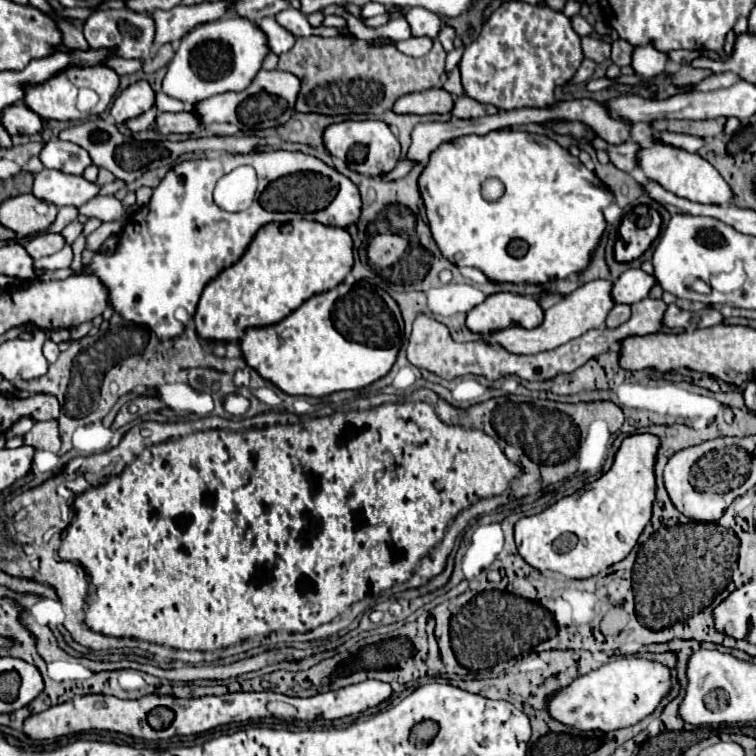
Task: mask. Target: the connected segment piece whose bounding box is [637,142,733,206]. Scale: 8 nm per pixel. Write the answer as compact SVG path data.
M657 142L657 144L651 144L649 148L643 148L637 158L639 158L639 166L643 168L643 172L651 180L659 182L665 190L673 192L675 196L687 198L687 200L697 202L697 204L717 204L717 206L723 206L723 204L733 200L733 190L729 188L729 184L699 154L691 154L691 152Z

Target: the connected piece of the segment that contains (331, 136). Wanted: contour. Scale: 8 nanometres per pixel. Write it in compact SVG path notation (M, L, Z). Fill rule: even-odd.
M347 120L341 124L333 124L325 130L323 138L325 138L325 146L333 156L337 156L343 162L349 162L351 166L357 166L359 174L365 174L371 178L391 172L401 156L401 146L397 136L391 132L391 128L385 122L379 122L379 120L361 120L361 122ZM357 146L365 146L365 158L353 158L351 152Z

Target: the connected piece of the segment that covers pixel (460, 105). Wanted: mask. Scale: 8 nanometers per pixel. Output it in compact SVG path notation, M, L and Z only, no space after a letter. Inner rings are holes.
M469 96L455 98L453 110L451 110L451 114L453 114L453 116L457 116L457 118L479 118L479 116L495 114L495 112L497 112L497 108L495 108L495 106L479 104L479 102L475 102L473 98L469 98Z

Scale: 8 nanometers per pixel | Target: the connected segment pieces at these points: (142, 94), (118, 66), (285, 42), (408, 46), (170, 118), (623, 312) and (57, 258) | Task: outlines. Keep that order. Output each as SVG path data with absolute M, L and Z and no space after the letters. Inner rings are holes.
M139 80L125 88L113 102L111 106L111 116L115 118L117 124L123 124L129 118L135 118L155 104L155 92L151 90L149 82Z
M111 58L107 66L113 68L117 74L133 74L141 68L141 62L135 58Z
M261 18L257 22L257 28L267 36L267 46L275 54L283 54L295 44L295 36L283 26L279 26L275 18Z
M409 38L409 40L403 40L403 42L393 42L393 44L403 54L409 54L409 56L423 56L433 46L433 42L429 38Z
M189 110L177 112L177 114L157 114L153 128L159 134L179 134L179 132L193 132L199 128L199 120Z
M615 304L615 306L611 308L611 312L607 314L607 318L605 318L605 326L607 326L607 328L621 326L623 322L627 322L627 314L629 314L629 312L631 312L629 306L619 306L619 304Z
M65 246L61 252L57 252L49 257L34 260L35 270L55 270L69 268L72 263L72 248Z

